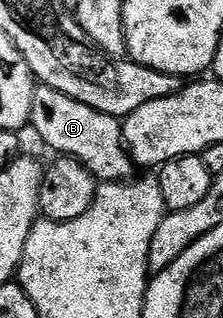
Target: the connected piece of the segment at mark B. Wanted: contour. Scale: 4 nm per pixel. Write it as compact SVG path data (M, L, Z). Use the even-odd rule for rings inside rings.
M36 87L30 127L59 156L80 160L99 182L127 182L137 172L137 165L123 140L120 117L101 114L52 88Z

